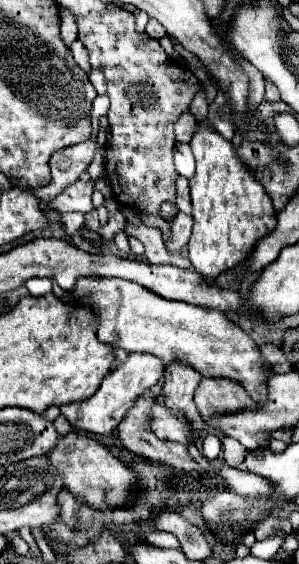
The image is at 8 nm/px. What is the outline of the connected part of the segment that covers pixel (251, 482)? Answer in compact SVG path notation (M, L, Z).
M221 460L219 464L219 470L217 470L217 476L221 478L221 482L241 494L241 496L261 496L265 492L269 492L271 484L259 476L253 476L249 472L243 472L243 470L237 470L233 466L229 466L225 460Z

